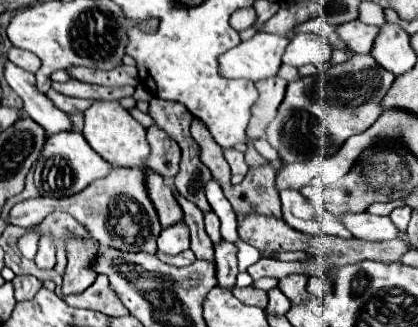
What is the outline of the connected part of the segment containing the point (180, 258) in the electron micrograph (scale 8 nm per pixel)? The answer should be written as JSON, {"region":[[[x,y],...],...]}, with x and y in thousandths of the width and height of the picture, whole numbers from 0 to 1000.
{"region":[[[455,761],[440,768],[440,774],[431,774],[431,780],[421,780],[421,786],[407,786],[407,780],[392,780],[392,774],[373,768],[373,786],[378,786],[383,798],[392,798],[392,804],[421,810],[421,817],[431,817],[431,810],[455,810],[455,804],[469,798],[469,786],[464,786],[464,774],[459,774]]]}

